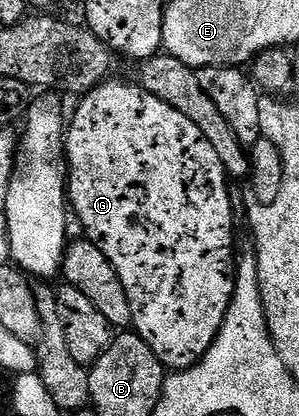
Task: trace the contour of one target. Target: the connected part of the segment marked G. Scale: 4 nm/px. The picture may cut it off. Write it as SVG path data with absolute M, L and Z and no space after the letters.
M107 79L105 84L85 93L78 104L78 109L72 112L66 129L66 162L68 165L68 204L78 215L80 223L86 227L85 235L89 241L107 255L109 262L115 267L124 290L127 291L128 302L131 303L133 331L160 358L163 369L181 370L199 364L206 357L206 352L220 334L220 326L228 314L228 306L234 293L234 278L236 275L236 252L234 256L234 208L230 205L230 188L224 166L220 162L220 154L212 150L212 142L200 134L196 122L188 122L180 110L172 110L160 98L145 92L137 83L125 84L122 80Z

